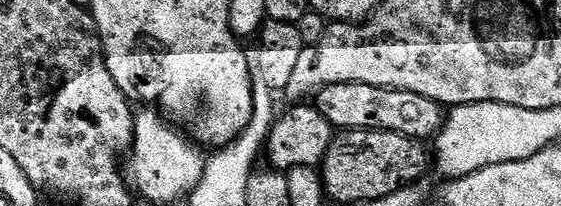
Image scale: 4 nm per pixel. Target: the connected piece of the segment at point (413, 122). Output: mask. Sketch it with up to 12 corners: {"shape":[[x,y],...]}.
{"shape":[[365,83],[316,92],[333,128],[439,135],[446,111],[422,93]]}

